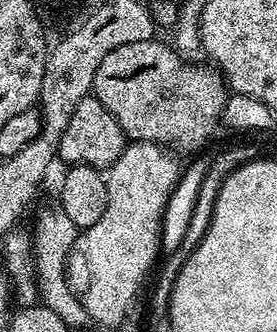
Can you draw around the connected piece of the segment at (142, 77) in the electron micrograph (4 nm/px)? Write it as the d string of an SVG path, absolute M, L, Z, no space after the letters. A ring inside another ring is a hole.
M160 39L143 41L142 43L126 43L122 47L114 47L114 51L110 51L110 55L106 55L106 59L102 59L102 64L98 67L98 75L94 75L94 83L92 84L92 93L102 103L102 107L106 107L106 111L110 111L110 115L114 115L114 119L118 119L118 123L122 127L125 138L129 142L133 141L149 141L155 145L163 145L169 150L175 151L177 154L192 153L195 149L200 149L212 136L216 133L216 128L221 128L221 117L223 109L230 96L230 90L224 80L224 74L211 64L204 65L187 65L186 62L180 61L180 57L168 45L163 45Z

